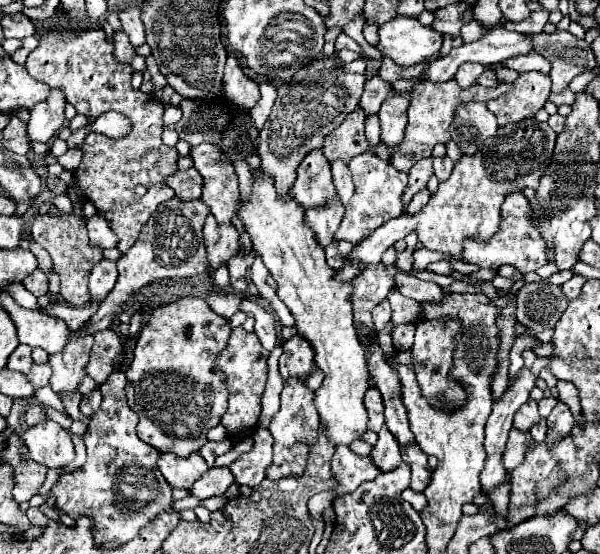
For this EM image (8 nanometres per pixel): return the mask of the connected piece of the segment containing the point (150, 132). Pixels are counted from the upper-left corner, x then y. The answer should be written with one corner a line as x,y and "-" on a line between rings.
53,27
45,35
39,33
37,39
39,45
29,53
25,63
25,69
33,79
61,89
77,113
87,115
87,125
105,111
119,111
133,121
131,133
123,139
89,133
81,147
83,161
75,171
75,179
85,199
93,201
93,205
109,217
115,235
121,239
117,249
125,253
131,245
135,245
141,227
147,223
157,205
175,197
175,191
165,185
165,179
177,171
177,149
167,147
161,141
163,103
131,87
133,69
127,63
115,61
115,47
101,27
85,27
81,31

